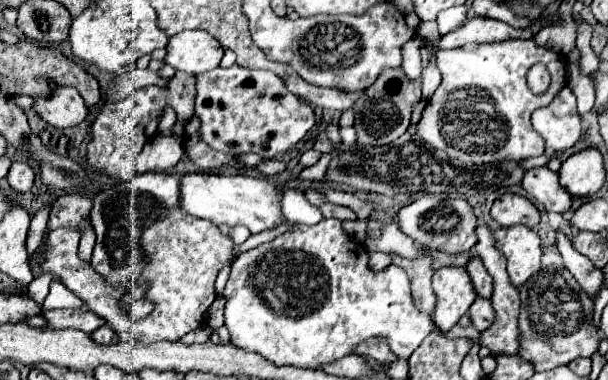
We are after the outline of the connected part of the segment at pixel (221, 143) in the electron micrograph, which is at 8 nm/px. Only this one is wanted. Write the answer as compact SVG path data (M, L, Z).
M242 65L216 67L196 75L196 117L200 119L200 137L216 151L240 155L256 153L272 159L296 145L314 125L314 111L302 99L294 97L278 75Z

